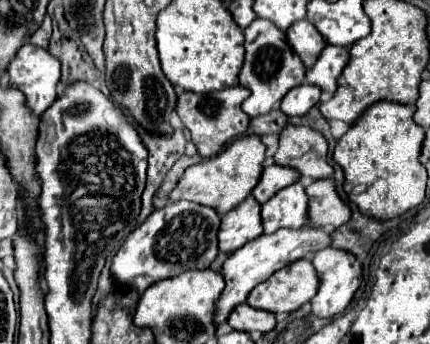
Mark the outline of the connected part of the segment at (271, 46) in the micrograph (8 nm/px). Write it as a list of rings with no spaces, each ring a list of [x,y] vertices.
[[[256,18],[244,30],[244,36],[246,36],[246,42],[244,42],[246,60],[244,60],[244,66],[242,66],[242,72],[240,72],[240,78],[238,80],[252,94],[244,100],[242,110],[248,116],[256,118],[260,114],[268,114],[294,86],[298,86],[298,84],[304,82],[306,66],[298,58],[298,54],[294,54],[290,50],[284,32],[278,26],[274,26],[274,22],[270,22],[270,20]]]

